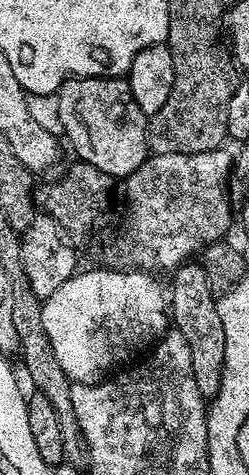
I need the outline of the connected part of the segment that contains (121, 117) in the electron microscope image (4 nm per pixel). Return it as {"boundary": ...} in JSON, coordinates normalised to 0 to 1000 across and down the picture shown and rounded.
{"boundary":[[[293,160],[237,183],[249,284],[285,293],[321,339],[365,345],[450,375],[506,375],[590,339],[598,326],[598,248],[534,215],[506,166],[458,160]]]}

